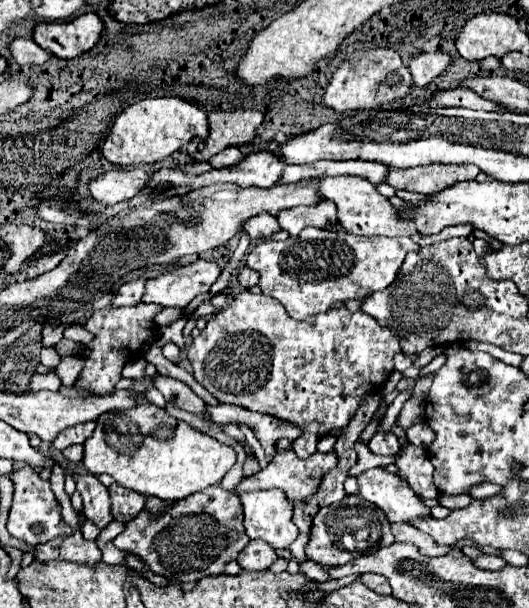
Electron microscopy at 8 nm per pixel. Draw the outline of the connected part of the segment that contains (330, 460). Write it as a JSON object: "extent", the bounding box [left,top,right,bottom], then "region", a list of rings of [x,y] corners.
{"extent":[232,450,338,504],"region":[[[286,450],[286,452],[278,452],[274,456],[274,460],[260,470],[258,474],[250,476],[250,478],[242,478],[240,484],[232,490],[234,494],[242,494],[242,492],[252,492],[252,490],[268,490],[268,488],[280,488],[282,492],[286,492],[286,498],[290,500],[290,504],[296,504],[300,500],[306,500],[308,496],[312,496],[320,484],[320,478],[338,464],[338,458],[334,456],[334,452],[328,454],[320,454],[316,452],[310,458],[298,458],[294,456],[294,450]]]}

